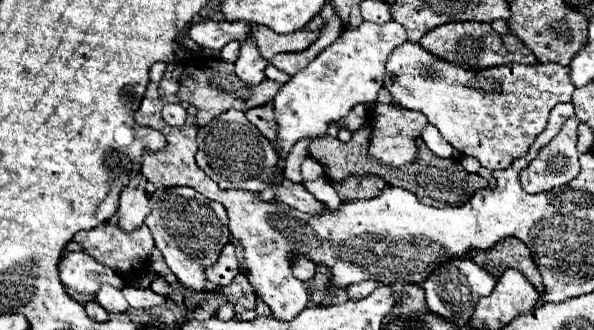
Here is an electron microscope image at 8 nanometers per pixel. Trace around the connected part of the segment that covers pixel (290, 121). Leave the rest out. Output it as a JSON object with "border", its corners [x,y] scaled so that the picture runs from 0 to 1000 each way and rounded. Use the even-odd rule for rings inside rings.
{"border":[[[611,64],[601,88],[581,88],[574,100],[574,112],[557,130],[551,148],[544,148],[513,209],[507,209],[503,221],[497,221],[466,282],[466,294],[460,300],[463,318],[463,367],[470,379],[470,403],[466,403],[466,464],[473,476],[483,476],[487,452],[493,445],[497,427],[510,421],[510,415],[540,415],[551,403],[551,379],[564,373],[571,361],[577,361],[588,330],[601,312],[611,318],[625,318],[635,300],[638,270],[645,264],[645,227],[648,227],[648,185],[655,173],[655,161],[678,136],[685,124],[682,112],[682,82],[668,64],[652,64],[648,76],[628,76],[625,64]]]}

